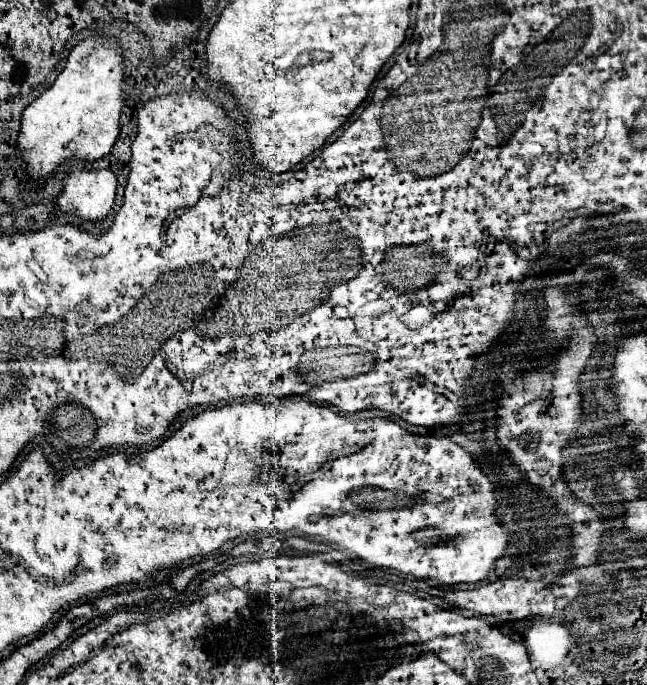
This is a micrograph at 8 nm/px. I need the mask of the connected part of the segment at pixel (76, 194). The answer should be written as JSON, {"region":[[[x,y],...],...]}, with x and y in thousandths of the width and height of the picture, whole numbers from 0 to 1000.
{"region":[[[111,247],[99,258],[90,299],[127,320],[161,320],[176,299],[179,270],[179,255],[170,247]]]}

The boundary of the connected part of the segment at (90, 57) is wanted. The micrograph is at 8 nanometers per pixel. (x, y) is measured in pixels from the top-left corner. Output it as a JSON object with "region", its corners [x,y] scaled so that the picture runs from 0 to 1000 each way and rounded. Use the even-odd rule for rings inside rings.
{"region":[[[142,51],[127,57],[108,74],[105,92],[87,112],[83,124],[53,145],[34,165],[28,215],[49,261],[68,261],[105,229],[148,235],[170,223],[185,200],[192,112],[195,77],[185,60],[170,51]]]}

